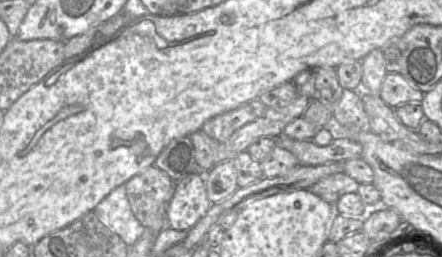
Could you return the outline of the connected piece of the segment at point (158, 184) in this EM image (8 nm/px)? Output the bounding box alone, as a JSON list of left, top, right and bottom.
[126,165,175,234]

